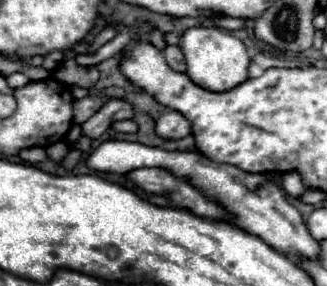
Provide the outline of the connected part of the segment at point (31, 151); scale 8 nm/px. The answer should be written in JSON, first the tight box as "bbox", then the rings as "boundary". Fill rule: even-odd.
{"bbox":[19,148,45,164],"boundary":[[[27,148],[27,150],[19,152],[19,158],[25,162],[31,162],[31,164],[37,164],[37,162],[45,160],[45,150],[43,148]]]}

